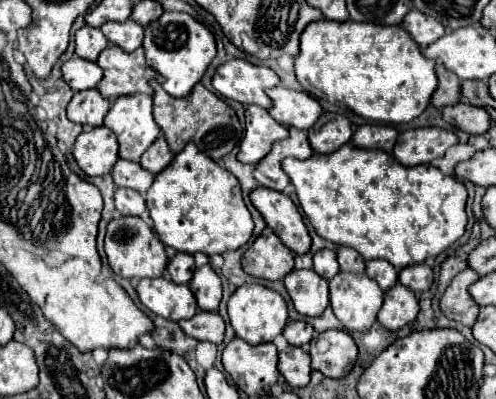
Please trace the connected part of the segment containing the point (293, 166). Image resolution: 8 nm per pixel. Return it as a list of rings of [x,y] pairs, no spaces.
[[[352,143],[348,145],[342,145],[340,149],[336,149],[334,153],[326,153],[326,155],[320,155],[320,153],[314,153],[312,157],[300,161],[300,159],[292,159],[292,157],[286,157],[282,161],[282,169],[286,171],[286,175],[290,177],[292,185],[296,187],[296,195],[298,195],[298,201],[300,201],[300,207],[304,209],[308,221],[312,223],[312,227],[316,229],[316,233],[322,237],[322,239],[328,239],[336,245],[346,245],[346,247],[352,247],[356,249],[366,261],[368,259],[386,259],[390,261],[398,271],[404,269],[406,265],[414,265],[414,263],[422,263],[426,261],[428,255],[436,257],[440,255],[444,249],[448,249],[452,243],[456,243],[462,235],[464,235],[464,229],[466,229],[466,199],[468,199],[468,193],[466,193],[466,187],[452,175],[444,175],[440,169],[432,167],[432,165],[416,165],[416,167],[404,167],[400,165],[392,153],[384,153],[382,149],[360,149]]]

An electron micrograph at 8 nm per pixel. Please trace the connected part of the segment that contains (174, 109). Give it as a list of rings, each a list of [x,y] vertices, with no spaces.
[[[152,81],[150,85],[154,89],[154,121],[162,129],[172,153],[180,153],[180,149],[184,149],[186,143],[193,142],[202,153],[218,161],[220,157],[228,155],[234,149],[234,145],[240,143],[242,127],[234,109],[226,105],[220,97],[216,97],[212,91],[208,91],[202,83],[198,83],[184,98],[170,97],[158,81]]]

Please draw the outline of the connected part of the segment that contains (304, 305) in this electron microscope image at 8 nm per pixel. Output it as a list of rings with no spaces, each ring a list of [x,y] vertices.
[[[294,269],[282,283],[298,313],[318,317],[328,307],[328,281],[312,273],[312,269]]]

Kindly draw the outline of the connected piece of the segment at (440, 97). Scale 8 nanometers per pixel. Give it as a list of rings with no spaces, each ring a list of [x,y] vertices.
[[[436,61],[436,77],[438,77],[438,87],[432,95],[432,105],[442,109],[446,105],[454,105],[460,101],[460,79],[448,71],[440,61]]]

